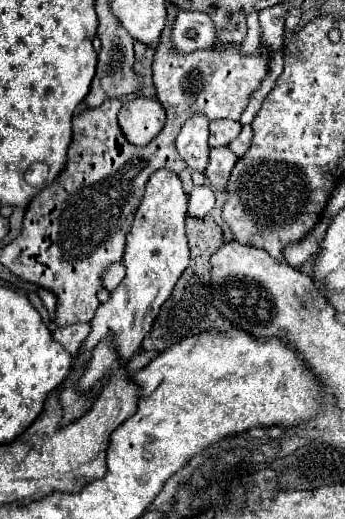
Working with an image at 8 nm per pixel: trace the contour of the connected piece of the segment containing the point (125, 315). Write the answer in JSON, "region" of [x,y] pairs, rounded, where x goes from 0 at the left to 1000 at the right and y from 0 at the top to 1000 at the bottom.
{"region":[[[484,326],[449,329],[426,349],[420,376],[391,410],[386,437],[368,453],[368,476],[357,491],[357,511],[368,526],[357,541],[345,545],[345,553],[322,561],[316,584],[287,588],[287,595],[275,599],[275,611],[264,615],[264,642],[246,653],[229,676],[223,699],[217,699],[217,723],[177,757],[177,780],[188,792],[183,815],[200,815],[235,803],[241,792],[264,784],[264,769],[252,769],[252,761],[217,757],[217,730],[229,726],[229,711],[241,707],[246,692],[258,688],[258,676],[287,661],[287,653],[328,645],[345,669],[345,684],[374,696],[380,684],[403,672],[414,649],[432,642],[438,622],[455,611],[467,588],[496,568],[513,538],[525,534],[525,522],[548,511],[548,468],[536,453],[536,418],[542,418],[542,380],[536,380],[519,341]]]}

